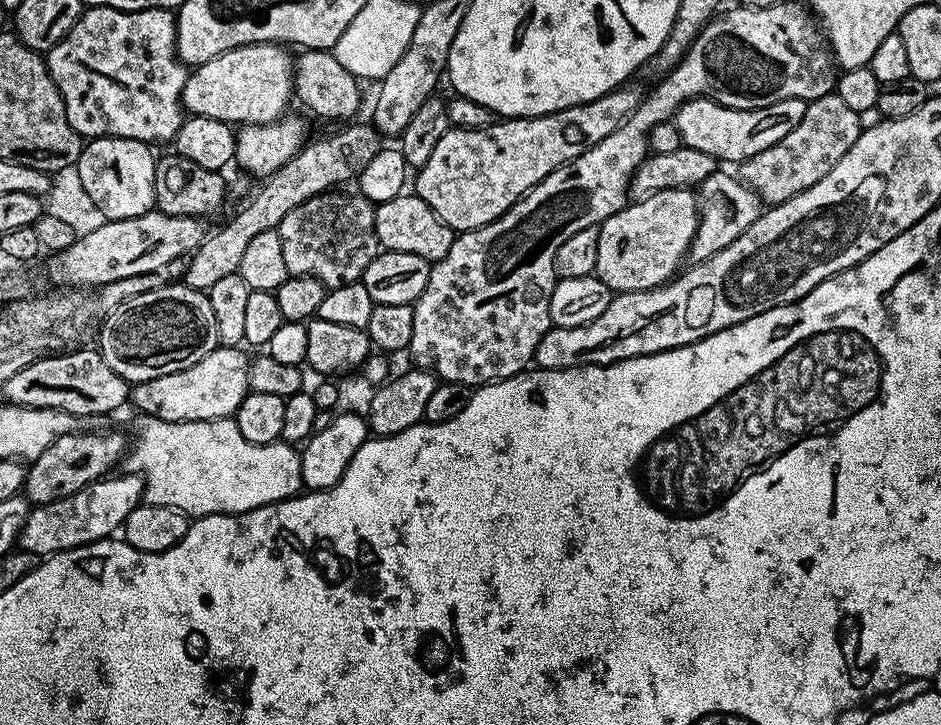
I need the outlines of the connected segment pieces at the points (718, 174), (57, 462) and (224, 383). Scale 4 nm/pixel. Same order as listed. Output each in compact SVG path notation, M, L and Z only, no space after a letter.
M717 170L698 186L700 221L687 254L687 259L692 264L702 264L714 254L726 250L726 246L730 246L730 242L738 239L760 217L762 201L757 196L756 191L748 187L743 180L737 178L733 173L732 176L728 172Z
M77 430L57 436L56 441L42 454L38 454L36 460L27 465L24 478L23 495L33 505L49 504L58 498L66 498L78 490L82 490L87 484L107 477L113 471L116 463L125 459L130 448L130 440L120 432L83 432Z
M218 346L202 362L194 362L194 366L178 374L162 374L162 378L135 385L130 392L131 407L136 407L137 413L166 422L231 417L250 391L250 356L243 351L240 346Z

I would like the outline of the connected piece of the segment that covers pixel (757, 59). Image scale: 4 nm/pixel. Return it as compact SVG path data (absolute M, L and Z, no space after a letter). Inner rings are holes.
M782 2L778 6L770 6L769 8L745 8L737 6L727 12L721 11L719 15L711 20L700 31L696 40L688 47L688 51L670 72L663 77L664 80L652 93L645 95L641 99L636 111L628 117L626 123L618 130L614 130L614 134L610 134L610 138L602 138L602 142L598 142L598 146L594 146L590 150L586 150L578 158L574 158L570 162L566 162L560 168L555 168L546 178L542 178L542 182L538 182L524 196L520 197L520 201L513 208L508 208L494 222L490 222L481 228L475 228L469 232L461 232L457 235L456 241L450 246L450 251L446 253L446 258L435 261L430 270L430 282L426 282L426 290L422 290L422 294L414 305L414 338L410 338L410 346L407 355L412 356L412 364L420 368L423 372L430 372L440 382L458 382L469 386L479 386L482 384L494 384L497 380L505 380L511 376L516 376L519 372L525 371L535 361L536 351L538 350L538 342L542 342L542 338L548 333L548 329L553 327L550 318L550 294L554 294L554 286L557 282L556 274L556 255L558 254L558 246L562 246L562 242L566 242L566 238L571 238L574 234L578 234L578 230L586 230L603 224L606 218L610 218L614 214L618 214L618 210L622 210L624 205L630 200L630 185L632 176L638 170L638 166L649 155L650 152L650 133L652 129L659 124L671 121L675 117L676 111L680 106L688 100L697 100L700 96L707 96L709 100L718 102L727 108L734 110L758 110L766 106L774 106L774 102L782 102L790 98L798 98L799 100L813 101L823 96L829 95L835 89L836 77L838 75L837 65L834 63L831 48L828 47L828 41L817 21L810 18L810 12L807 7L804 8L800 4L788 4Z

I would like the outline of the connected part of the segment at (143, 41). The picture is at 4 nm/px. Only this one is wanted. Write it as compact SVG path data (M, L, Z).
M88 8L81 11L80 18L72 29L65 34L62 42L46 53L46 63L50 78L54 78L54 86L62 94L62 102L66 106L66 118L70 126L81 138L95 138L98 136L117 136L141 140L144 144L155 145L155 140L175 141L178 130L184 124L186 113L184 111L184 87L188 81L189 65L185 64L176 54L176 17L166 8L147 8L141 12L123 12L113 8Z

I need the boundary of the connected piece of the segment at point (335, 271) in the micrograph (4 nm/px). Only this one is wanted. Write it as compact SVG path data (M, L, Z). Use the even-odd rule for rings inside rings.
M344 190L321 192L319 196L302 202L302 206L294 206L294 210L290 210L286 218L282 218L278 231L282 242L282 259L286 262L289 276L318 278L318 282L322 282L325 289L355 284L363 277L366 266L374 262L382 249L378 234L374 230L375 207L364 195L355 195L347 196Z

